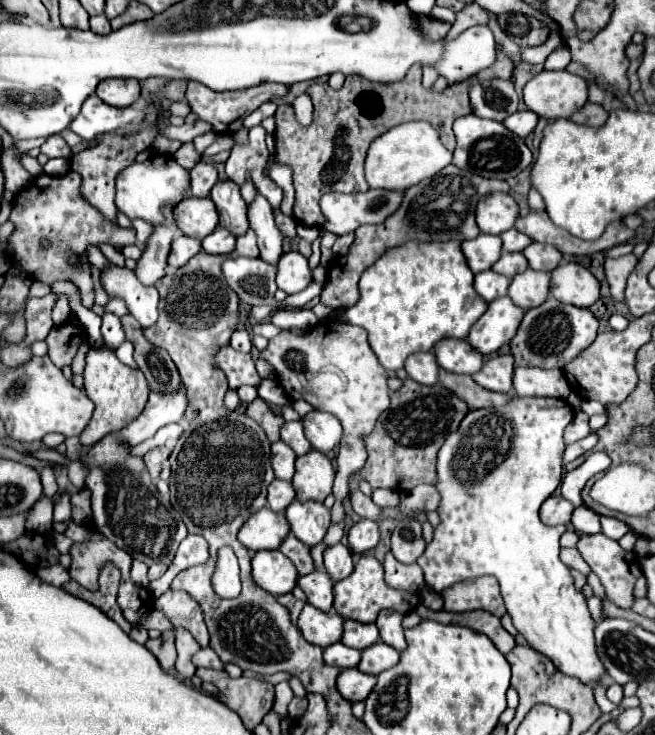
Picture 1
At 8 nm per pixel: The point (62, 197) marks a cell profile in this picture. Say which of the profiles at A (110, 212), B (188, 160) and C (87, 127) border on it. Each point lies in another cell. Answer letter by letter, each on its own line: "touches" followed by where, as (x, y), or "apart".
A: touches (88, 202)
B: apart
C: apart

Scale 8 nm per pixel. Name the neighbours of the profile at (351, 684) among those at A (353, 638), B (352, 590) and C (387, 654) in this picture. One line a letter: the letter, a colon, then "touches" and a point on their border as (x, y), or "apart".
A: apart
B: apart
C: touches (366, 673)

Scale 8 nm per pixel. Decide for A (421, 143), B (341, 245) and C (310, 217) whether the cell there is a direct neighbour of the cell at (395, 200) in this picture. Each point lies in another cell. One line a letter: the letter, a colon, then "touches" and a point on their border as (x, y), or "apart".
A: touches (387, 189)
B: touches (345, 234)
C: touches (338, 191)

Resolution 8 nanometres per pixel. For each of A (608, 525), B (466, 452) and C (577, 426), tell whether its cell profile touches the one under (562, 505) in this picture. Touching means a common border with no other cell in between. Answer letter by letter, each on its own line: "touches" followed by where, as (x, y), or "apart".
A: apart
B: touches (540, 516)
C: apart

